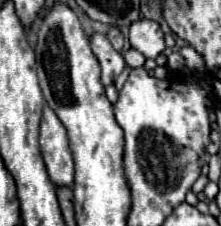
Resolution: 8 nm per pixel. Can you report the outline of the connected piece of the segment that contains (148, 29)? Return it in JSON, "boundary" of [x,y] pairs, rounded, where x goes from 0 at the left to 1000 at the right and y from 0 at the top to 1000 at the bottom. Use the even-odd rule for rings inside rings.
{"boundary":[[[615,88],[588,115],[588,195],[606,221],[643,230],[661,257],[706,257],[751,212],[742,142],[706,88]]]}

